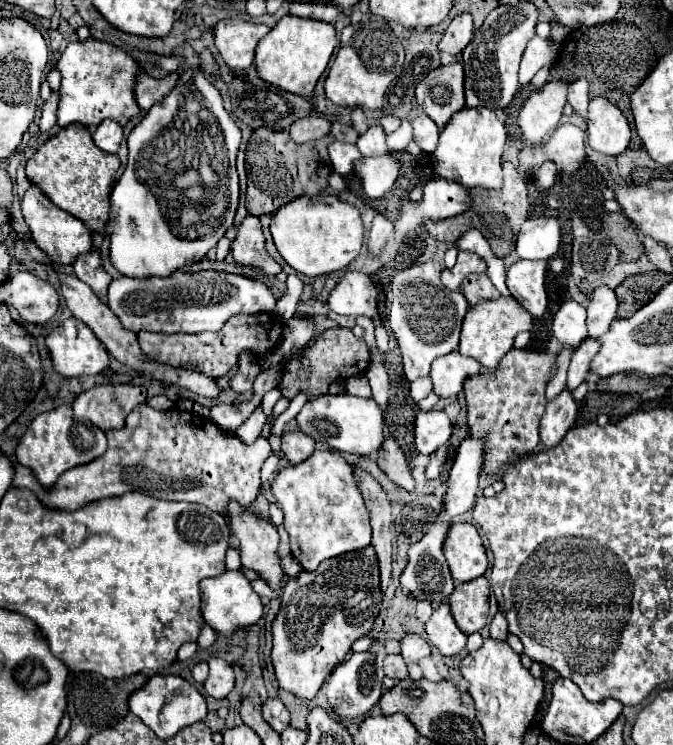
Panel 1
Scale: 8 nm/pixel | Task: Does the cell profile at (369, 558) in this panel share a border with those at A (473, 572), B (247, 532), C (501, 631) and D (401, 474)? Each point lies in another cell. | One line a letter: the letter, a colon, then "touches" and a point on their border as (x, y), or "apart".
A: apart
B: touches (282, 587)
C: apart
D: apart

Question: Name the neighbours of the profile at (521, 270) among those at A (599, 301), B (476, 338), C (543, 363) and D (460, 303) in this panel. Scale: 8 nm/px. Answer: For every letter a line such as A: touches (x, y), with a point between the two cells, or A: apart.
A: apart
B: touches (523, 306)
C: apart
D: apart

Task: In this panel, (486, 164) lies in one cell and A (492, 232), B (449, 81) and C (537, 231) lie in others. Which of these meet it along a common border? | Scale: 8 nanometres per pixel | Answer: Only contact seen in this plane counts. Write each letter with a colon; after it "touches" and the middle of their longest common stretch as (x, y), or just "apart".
A: touches (491, 189)
B: touches (452, 117)
C: apart

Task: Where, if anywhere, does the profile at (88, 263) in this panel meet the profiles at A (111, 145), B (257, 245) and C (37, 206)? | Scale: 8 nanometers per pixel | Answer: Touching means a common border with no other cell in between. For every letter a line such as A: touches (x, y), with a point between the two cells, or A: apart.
A: apart
B: apart
C: touches (81, 253)

